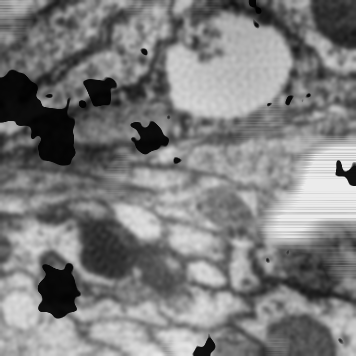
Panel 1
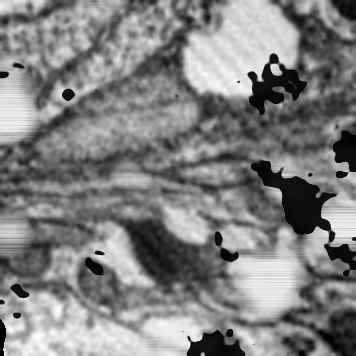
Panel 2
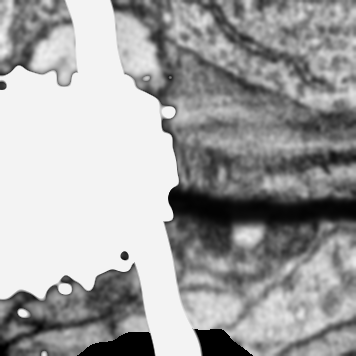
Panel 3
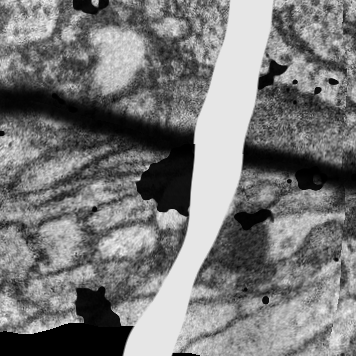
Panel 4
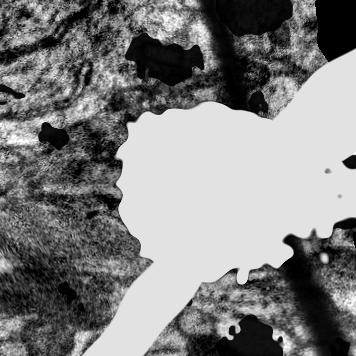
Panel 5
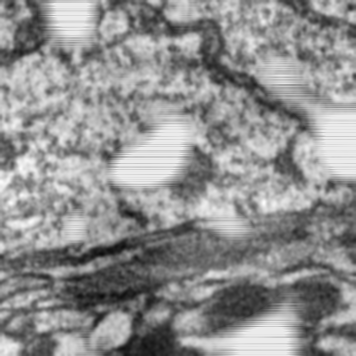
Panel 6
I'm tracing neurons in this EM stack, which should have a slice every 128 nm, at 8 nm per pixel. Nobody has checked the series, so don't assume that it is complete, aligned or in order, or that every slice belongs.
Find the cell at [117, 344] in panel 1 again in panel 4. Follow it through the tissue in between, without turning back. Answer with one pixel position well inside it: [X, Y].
[127, 320]

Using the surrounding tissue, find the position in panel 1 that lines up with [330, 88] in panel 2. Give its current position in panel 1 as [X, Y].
[312, 111]

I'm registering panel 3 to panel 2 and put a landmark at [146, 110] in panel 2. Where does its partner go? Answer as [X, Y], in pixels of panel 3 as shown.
[210, 108]

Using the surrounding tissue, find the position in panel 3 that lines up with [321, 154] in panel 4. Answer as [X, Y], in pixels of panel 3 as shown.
[269, 139]

